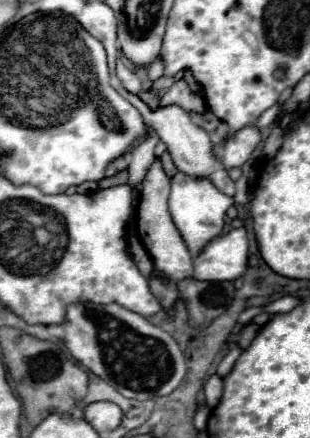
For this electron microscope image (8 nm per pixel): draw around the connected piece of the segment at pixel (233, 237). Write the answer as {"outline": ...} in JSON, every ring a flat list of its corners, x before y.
{"outline":[[235,228,209,242,195,258,195,278,209,282,237,280,245,274,249,262,247,230]]}

